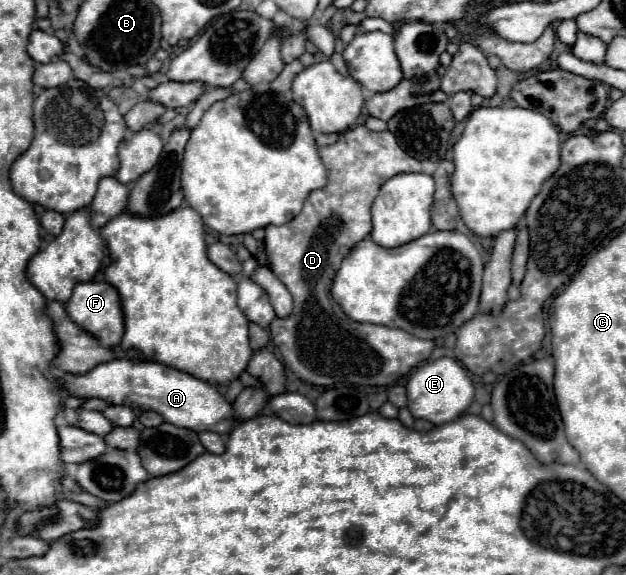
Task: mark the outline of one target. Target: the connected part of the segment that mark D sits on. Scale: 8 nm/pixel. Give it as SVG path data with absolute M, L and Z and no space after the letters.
M365 125L341 133L335 145L319 147L319 155L323 165L327 167L327 179L329 179L327 187L313 191L307 197L303 211L297 217L293 217L289 223L265 227L265 253L267 253L269 267L279 277L279 281L285 287L289 287L289 293L293 295L291 315L283 319L277 317L275 321L271 321L271 337L273 343L279 347L279 351L283 353L285 365L299 379L305 379L311 385L323 385L323 387L333 387L337 383L369 385L369 387L393 385L403 375L407 375L413 367L417 367L421 361L429 359L435 343L417 339L401 329L353 321L331 297L331 285L337 269L341 267L343 257L353 247L353 241L361 241L365 235L371 233L371 203L375 201L379 187L387 179L395 177L397 173L421 171L421 163L397 145L397 139L391 131L377 133L377 131L369 131Z

